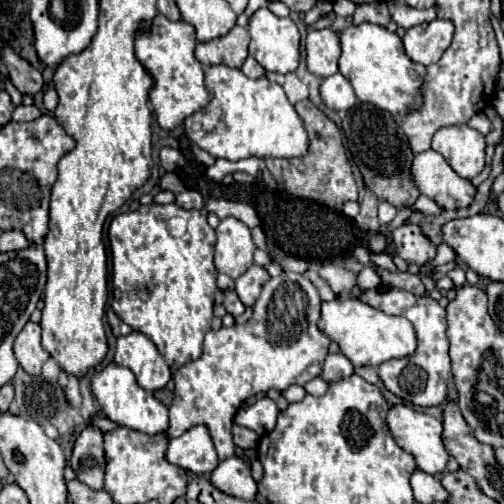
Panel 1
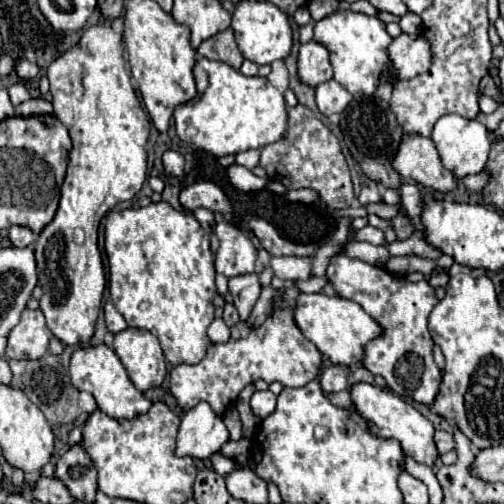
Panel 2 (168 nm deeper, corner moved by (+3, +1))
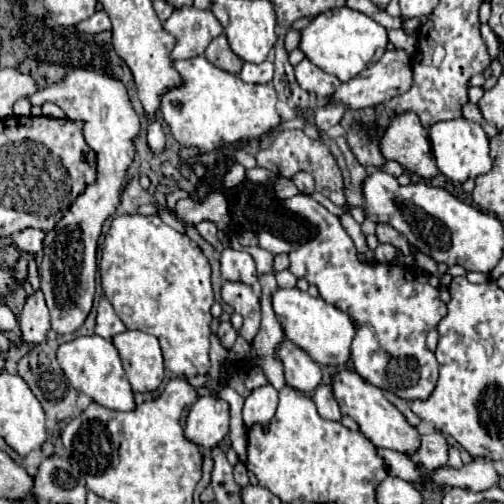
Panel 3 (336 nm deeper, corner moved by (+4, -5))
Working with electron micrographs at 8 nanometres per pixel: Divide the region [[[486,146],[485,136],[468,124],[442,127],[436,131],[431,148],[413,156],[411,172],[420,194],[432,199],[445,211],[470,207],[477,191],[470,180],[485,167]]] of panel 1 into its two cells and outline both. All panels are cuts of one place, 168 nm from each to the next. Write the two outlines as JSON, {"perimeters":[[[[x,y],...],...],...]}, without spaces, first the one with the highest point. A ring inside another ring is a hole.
{"perimeters":[[[[456,125],[436,131],[431,149],[444,157],[459,177],[474,179],[485,167],[487,142],[473,127]]],[[[431,148],[413,156],[411,172],[420,194],[445,211],[466,209],[474,203],[476,187],[459,177],[444,157]]]]}

